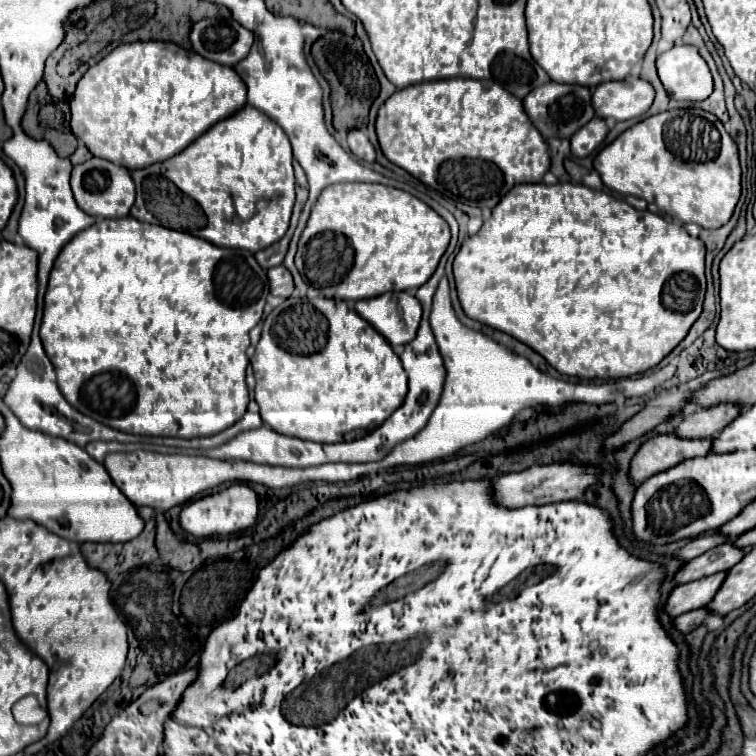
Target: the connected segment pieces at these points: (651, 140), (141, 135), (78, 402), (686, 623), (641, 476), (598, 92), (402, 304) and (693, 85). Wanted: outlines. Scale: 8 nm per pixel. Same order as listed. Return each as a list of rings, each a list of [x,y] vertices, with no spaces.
[[[672,109],[652,115],[630,129],[626,129],[616,141],[606,145],[594,159],[594,167],[600,173],[604,185],[612,191],[634,195],[650,205],[666,211],[680,223],[698,223],[704,229],[718,229],[734,213],[740,199],[740,163],[738,149],[732,137],[726,133],[720,119],[704,109]]]
[[[134,41],[118,45],[100,63],[90,67],[78,81],[76,93],[70,101],[70,127],[80,137],[92,155],[124,165],[130,171],[162,163],[192,145],[202,133],[218,121],[238,113],[246,105],[248,89],[234,67],[220,65],[200,57],[196,51],[186,51],[168,41]]]
[[[134,217],[122,219],[100,219],[92,227],[80,231],[56,259],[56,265],[50,273],[48,291],[44,297],[44,317],[40,327],[40,337],[48,359],[52,361],[58,377],[58,387],[66,401],[80,413],[124,433],[134,435],[154,435],[154,437],[208,437],[216,435],[236,421],[242,419],[248,405],[248,385],[246,385],[246,367],[250,359],[246,349],[250,347],[250,329],[256,327],[262,319],[264,305],[268,297],[268,277],[258,265],[254,255],[244,249],[218,247],[194,235],[172,231],[160,225],[150,225],[136,221]]]
[[[700,607],[700,609],[688,611],[688,613],[680,615],[680,617],[676,617],[674,623],[676,623],[676,629],[678,629],[678,631],[682,631],[682,633],[690,633],[690,631],[694,631],[696,627],[700,627],[700,623],[702,623],[708,615],[710,615],[710,611],[704,609],[704,607]]]
[[[662,433],[648,437],[638,453],[632,459],[630,475],[634,483],[642,483],[648,477],[666,471],[674,465],[678,465],[684,459],[708,455],[712,449],[712,439],[684,439],[676,437],[674,433]]]
[[[626,77],[622,81],[608,81],[594,89],[592,103],[596,115],[602,119],[614,117],[626,121],[644,115],[654,101],[654,87],[640,77]]]
[[[406,291],[384,293],[380,297],[356,301],[354,307],[358,315],[364,317],[394,347],[406,345],[418,333],[422,305],[414,295]]]
[[[692,45],[672,47],[656,59],[658,77],[672,99],[704,101],[712,93],[712,75],[698,49]]]

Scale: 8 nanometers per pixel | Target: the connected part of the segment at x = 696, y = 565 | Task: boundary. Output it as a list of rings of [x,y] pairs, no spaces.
[[[718,545],[710,551],[706,551],[704,555],[688,561],[684,565],[684,569],[676,575],[676,583],[682,585],[688,581],[696,581],[696,579],[714,575],[718,571],[728,571],[728,569],[732,569],[732,565],[742,561],[748,551],[750,549],[740,549],[736,545]]]

